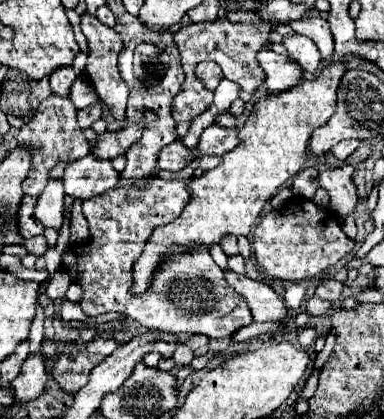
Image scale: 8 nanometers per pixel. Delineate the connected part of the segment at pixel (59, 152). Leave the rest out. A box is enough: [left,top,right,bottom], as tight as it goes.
[18,94,90,198]

